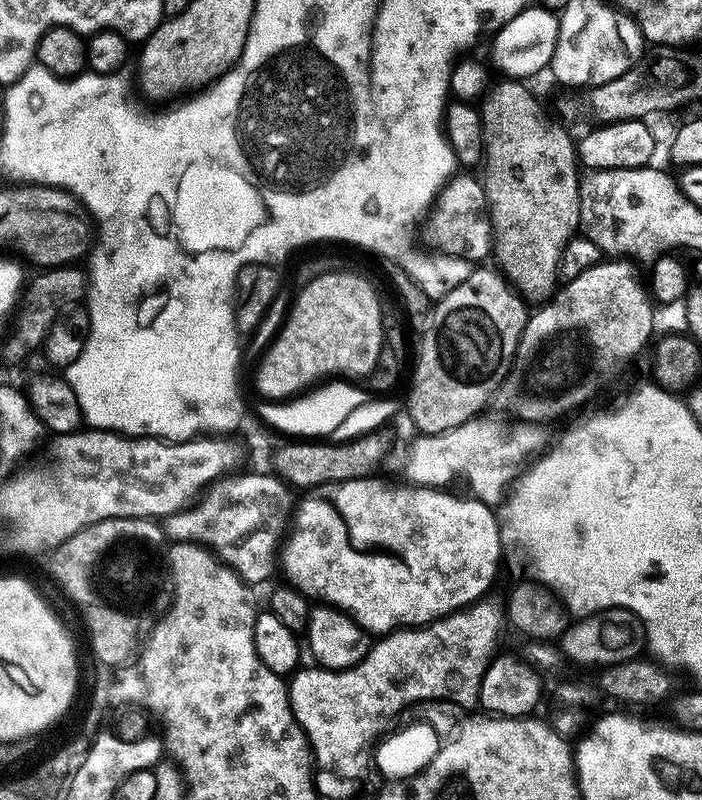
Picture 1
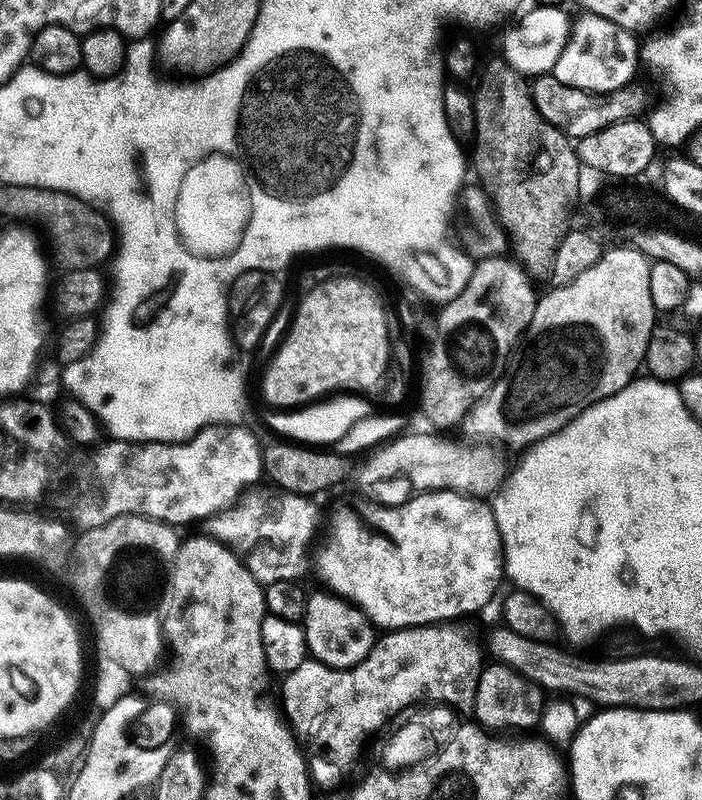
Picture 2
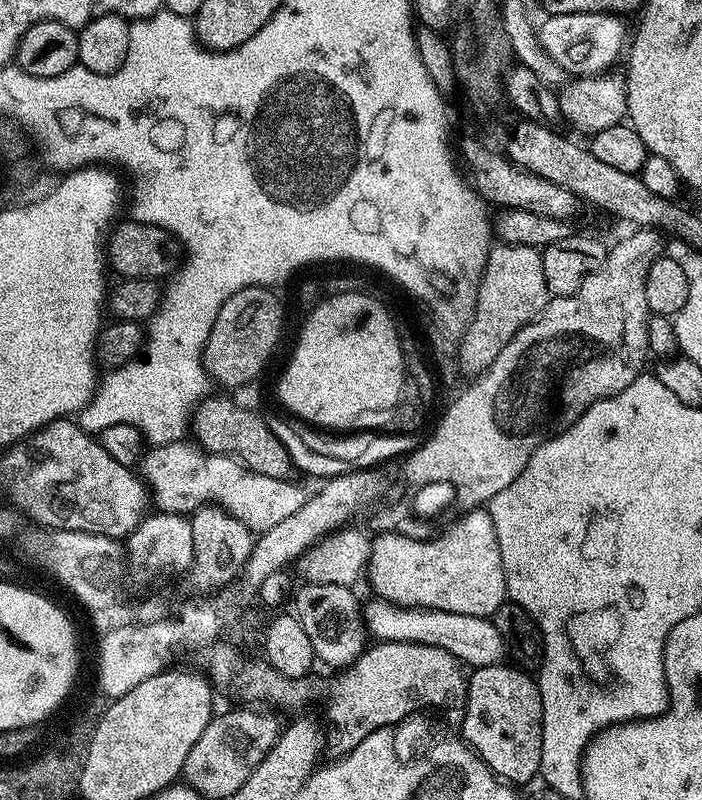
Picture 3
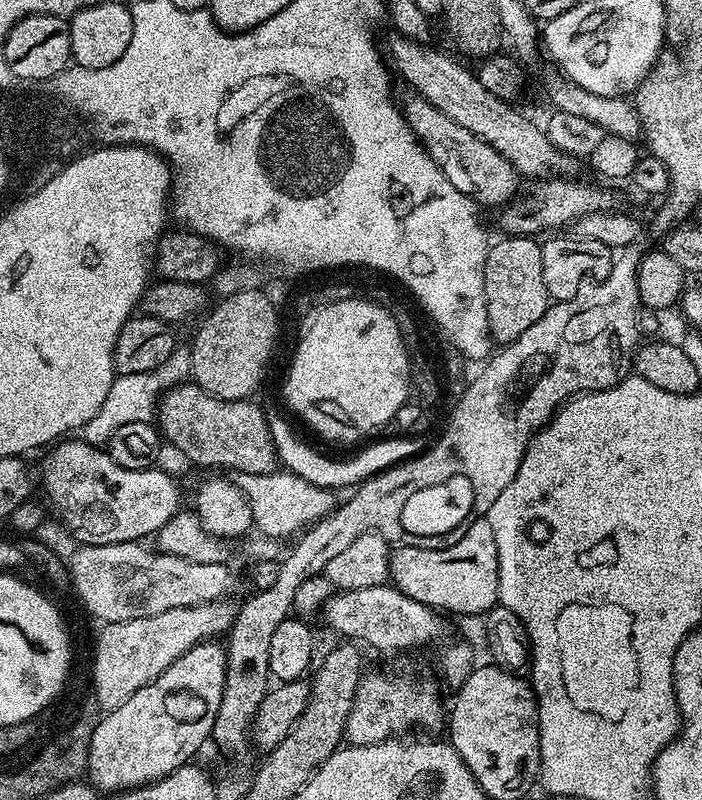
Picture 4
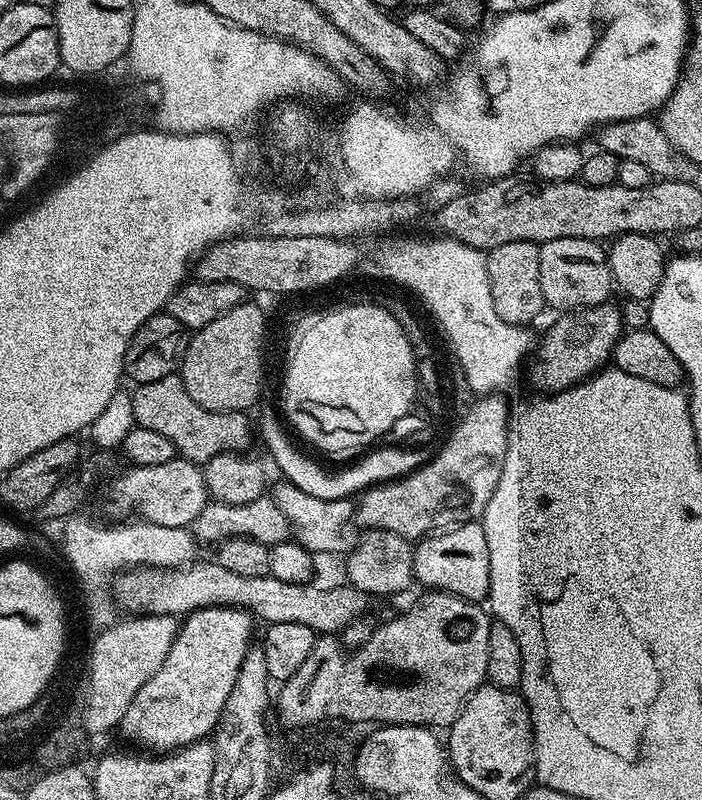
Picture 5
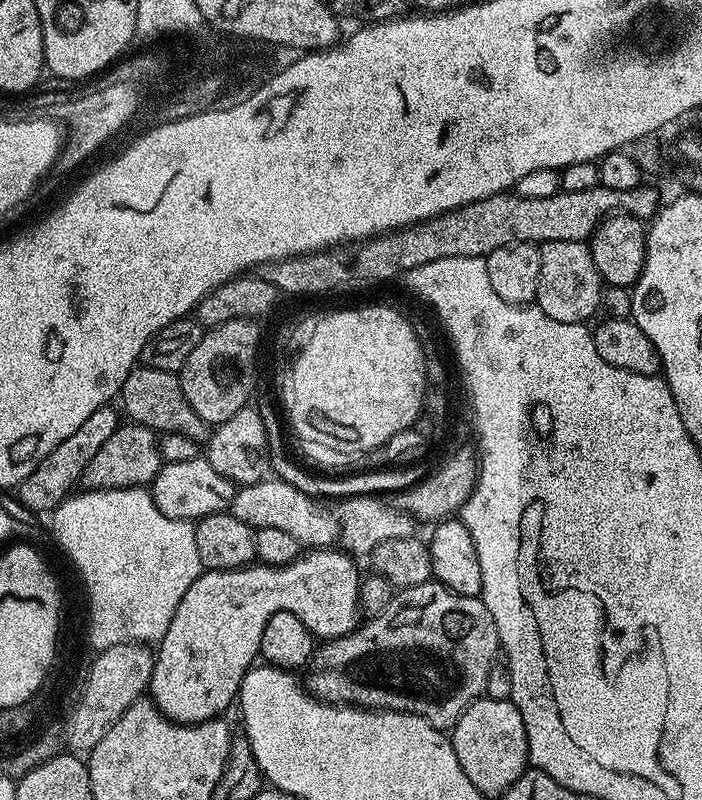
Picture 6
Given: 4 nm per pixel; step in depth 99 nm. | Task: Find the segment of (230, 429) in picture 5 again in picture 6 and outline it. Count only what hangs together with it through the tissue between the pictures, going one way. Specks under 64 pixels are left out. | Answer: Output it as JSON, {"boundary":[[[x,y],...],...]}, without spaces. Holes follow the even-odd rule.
{"boundary":[[[137,366],[132,369],[126,382],[121,386],[118,400],[119,403],[124,403],[123,411],[126,416],[128,411],[127,419],[131,423],[151,428],[157,434],[177,432],[186,434],[186,438],[194,438],[201,442],[207,441],[210,435],[209,425],[205,424],[202,418],[198,418],[190,402],[186,402],[179,375],[175,372],[158,370],[151,366],[145,366],[145,368]]]}

